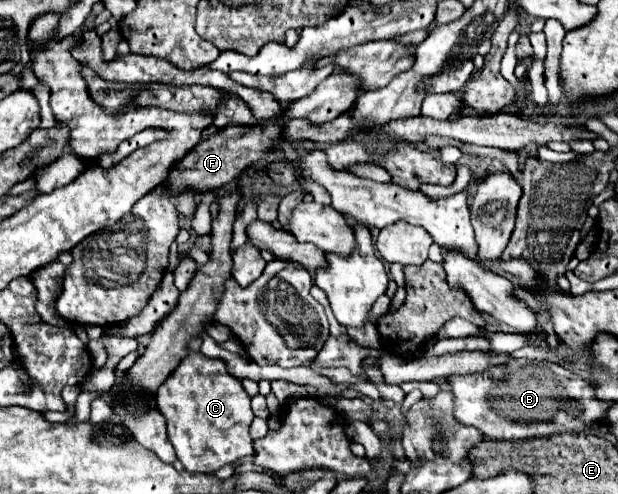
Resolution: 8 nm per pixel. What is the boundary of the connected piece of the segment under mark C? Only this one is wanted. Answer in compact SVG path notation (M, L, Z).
M192 352L180 360L156 392L156 404L168 422L168 438L188 472L212 474L224 464L254 454L250 424L254 420L250 396L242 382L228 374L224 360Z

